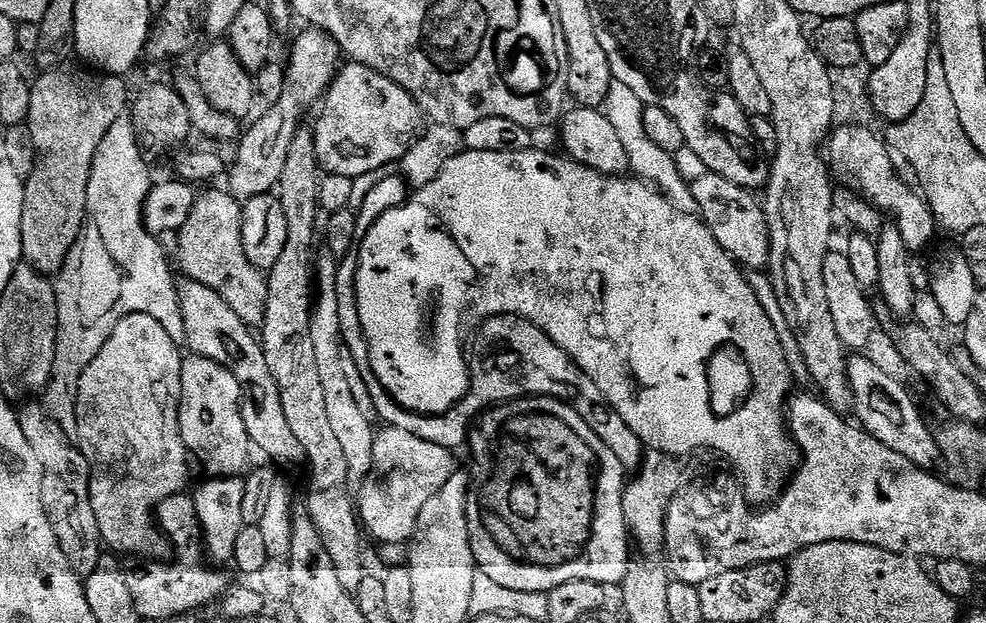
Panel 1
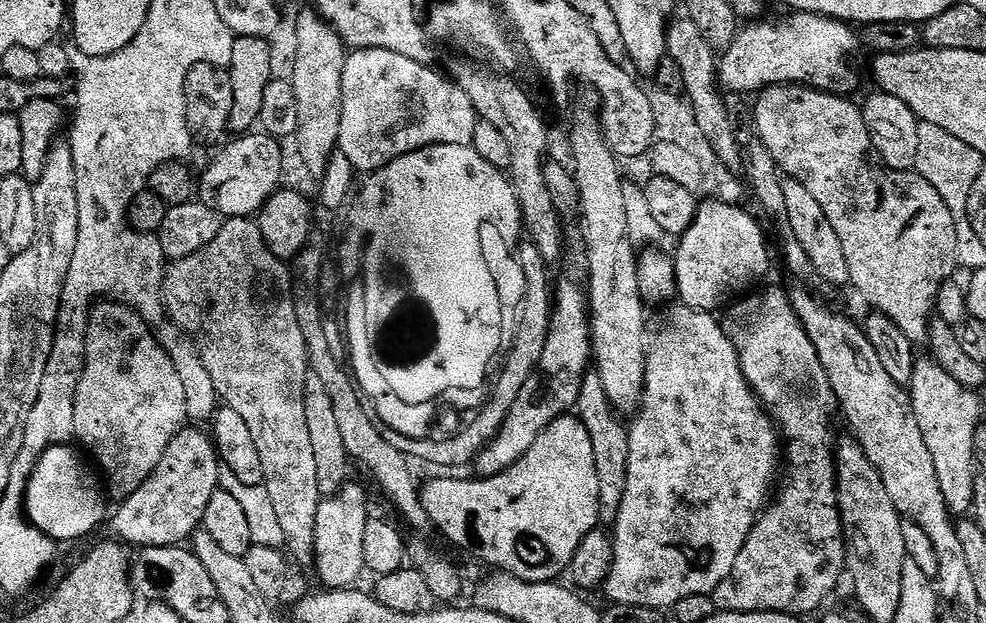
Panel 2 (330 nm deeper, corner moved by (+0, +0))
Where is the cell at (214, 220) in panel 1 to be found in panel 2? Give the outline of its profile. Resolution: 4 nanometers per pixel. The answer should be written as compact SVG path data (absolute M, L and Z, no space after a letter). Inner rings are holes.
M252 218L224 220L218 238L198 254L175 261L164 273L164 307L166 315L200 352L202 366L214 381L217 397L250 426L250 434L262 457L264 482L270 502L278 514L282 534L291 559L311 561L314 556L316 515L322 499L318 490L318 473L310 429L306 423L306 378L310 375L306 341L302 338L294 314L289 265L279 260L266 246L259 223Z

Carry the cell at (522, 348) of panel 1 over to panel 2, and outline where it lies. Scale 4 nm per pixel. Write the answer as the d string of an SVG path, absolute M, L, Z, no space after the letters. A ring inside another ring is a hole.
M531 242L519 245L518 259L524 275L524 302L519 309L518 323L514 328L516 337L513 340L511 337L510 347L503 357L503 360L505 359L504 369L500 373L498 373L499 371L495 373L495 376L497 375L496 385L492 388L492 397L488 401L486 401L487 399L483 401L483 404L485 403L484 409L482 409L482 404L479 411L475 413L477 416L457 436L448 436L445 440L406 438L402 434L398 434L398 430L381 427L380 432L386 438L386 442L413 461L425 460L426 463L437 464L440 468L460 468L463 464L471 465L475 461L476 455L502 430L502 426L506 422L506 414L510 414L510 406L514 406L518 394L522 394L522 386L526 386L532 373L539 368L542 350L546 346L546 338L550 334L550 326L552 325L554 288L551 283L548 285L550 266L542 258L538 246Z

